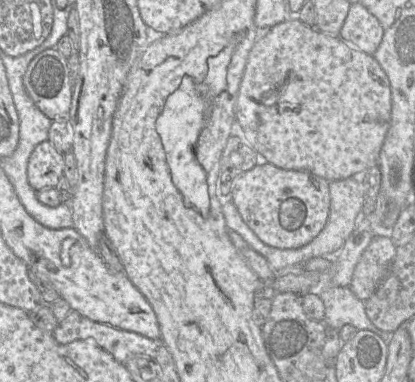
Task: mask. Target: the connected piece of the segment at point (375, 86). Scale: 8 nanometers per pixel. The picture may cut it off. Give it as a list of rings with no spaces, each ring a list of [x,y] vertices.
[[[286,19],[268,30],[260,31],[250,51],[246,68],[240,84],[235,108],[234,134],[246,141],[259,155],[279,168],[312,173],[327,181],[337,181],[353,177],[367,168],[377,166],[379,154],[384,143],[391,120],[391,90],[388,77],[376,59],[352,45],[339,36],[323,33],[300,20]]]

